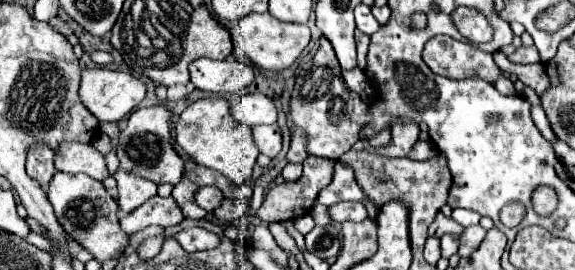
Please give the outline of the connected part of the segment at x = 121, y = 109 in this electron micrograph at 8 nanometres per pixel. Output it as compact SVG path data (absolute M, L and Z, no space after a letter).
M94 67L82 71L82 83L80 83L80 99L84 107L98 119L98 121L120 121L128 113L132 113L138 103L146 95L146 85L124 71L112 71L106 67Z

